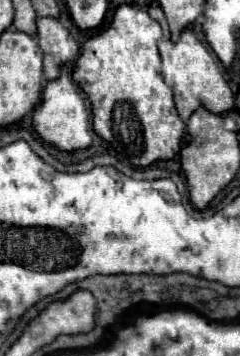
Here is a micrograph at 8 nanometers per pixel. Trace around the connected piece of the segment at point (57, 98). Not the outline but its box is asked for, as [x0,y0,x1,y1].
[33,74,91,150]

